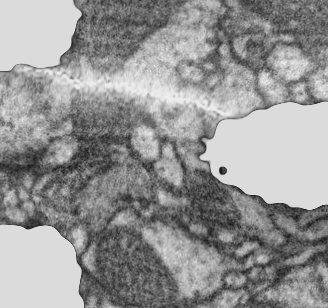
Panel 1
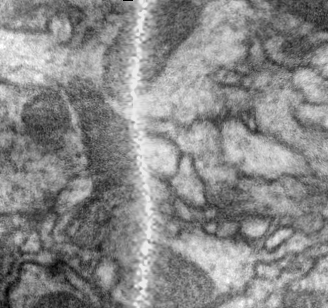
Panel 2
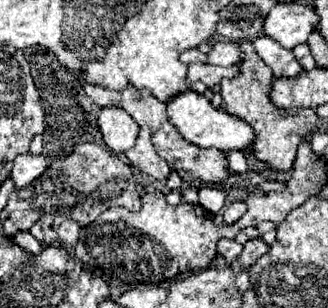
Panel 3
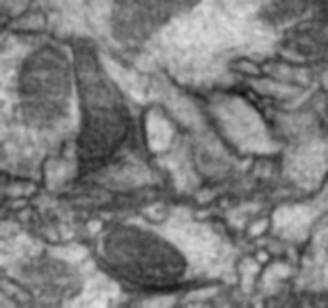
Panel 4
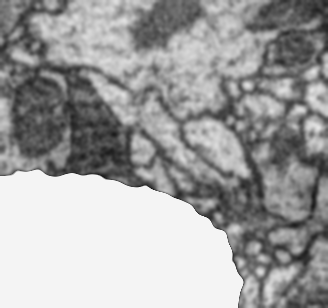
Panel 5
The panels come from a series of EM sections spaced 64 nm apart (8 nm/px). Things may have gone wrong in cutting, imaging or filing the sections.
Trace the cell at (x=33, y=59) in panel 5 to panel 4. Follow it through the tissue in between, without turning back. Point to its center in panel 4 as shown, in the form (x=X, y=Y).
(x=33, y=22)

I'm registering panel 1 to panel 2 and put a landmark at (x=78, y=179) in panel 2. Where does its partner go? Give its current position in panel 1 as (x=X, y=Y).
(x=61, y=143)

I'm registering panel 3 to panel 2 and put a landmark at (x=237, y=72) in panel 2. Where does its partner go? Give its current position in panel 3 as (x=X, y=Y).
(x=191, y=48)

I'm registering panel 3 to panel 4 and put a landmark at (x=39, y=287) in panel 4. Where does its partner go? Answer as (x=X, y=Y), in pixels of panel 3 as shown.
(x=25, y=302)

